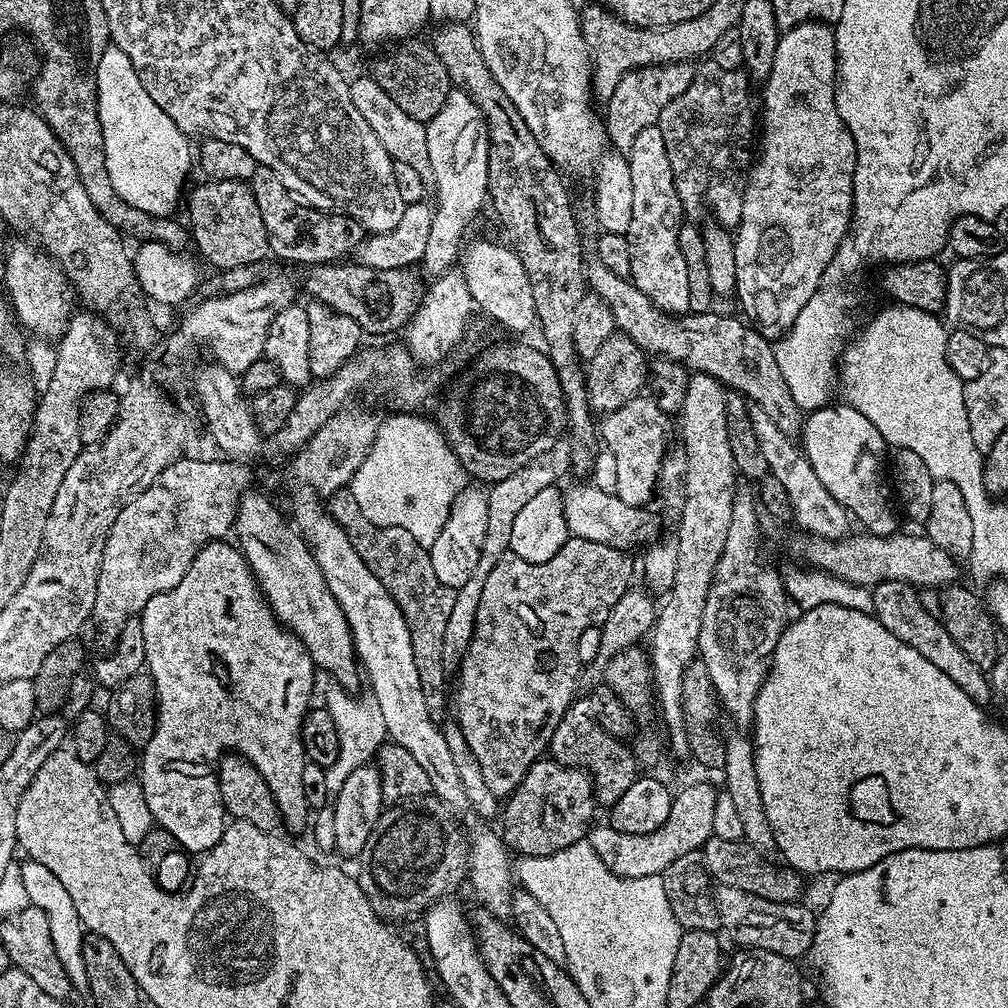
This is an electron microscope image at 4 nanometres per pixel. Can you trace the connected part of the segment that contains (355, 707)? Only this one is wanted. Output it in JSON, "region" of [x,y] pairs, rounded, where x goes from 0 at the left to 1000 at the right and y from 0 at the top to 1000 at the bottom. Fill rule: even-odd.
{"region":[[[329,681],[329,684],[322,688],[319,698],[324,702],[327,712],[331,712],[331,721],[335,724],[335,756],[331,756],[331,760],[321,764],[323,784],[326,791],[331,792],[335,784],[339,784],[339,776],[343,776],[343,772],[347,772],[351,764],[366,757],[376,747],[377,741],[385,734],[385,725],[383,712],[379,712],[379,704],[368,692],[356,694],[346,684]]]}

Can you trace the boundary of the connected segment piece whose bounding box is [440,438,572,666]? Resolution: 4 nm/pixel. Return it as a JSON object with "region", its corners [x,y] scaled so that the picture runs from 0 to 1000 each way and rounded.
{"region":[[[557,435],[542,446],[542,450],[536,450],[530,454],[518,466],[510,466],[502,474],[487,481],[483,485],[484,501],[482,502],[482,530],[478,534],[478,550],[474,550],[474,562],[470,562],[470,569],[459,581],[451,584],[450,602],[446,604],[446,613],[442,616],[442,629],[437,632],[437,650],[441,660],[455,660],[456,655],[464,648],[466,637],[470,633],[470,617],[474,613],[474,593],[478,593],[478,581],[482,581],[482,573],[494,554],[506,546],[506,530],[510,523],[510,514],[518,507],[518,502],[526,498],[537,486],[549,483],[560,471],[564,471],[567,462],[565,454],[565,442],[563,436]]]}

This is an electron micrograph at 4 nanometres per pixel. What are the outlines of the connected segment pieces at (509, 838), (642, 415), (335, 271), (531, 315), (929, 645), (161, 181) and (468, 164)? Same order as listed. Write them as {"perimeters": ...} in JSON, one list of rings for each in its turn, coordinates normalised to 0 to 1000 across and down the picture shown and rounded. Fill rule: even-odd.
{"perimeters":[[[[537,752],[529,756],[526,764],[522,764],[522,772],[518,772],[516,779],[499,799],[498,832],[513,850],[554,847],[554,843],[562,843],[562,839],[569,839],[582,830],[589,817],[587,809],[590,806],[593,806],[593,799],[587,783],[587,773],[576,762],[566,762],[547,752]]],[[[646,392],[629,393],[611,408],[602,410],[595,419],[593,429],[600,445],[612,455],[613,471],[610,491],[621,502],[638,504],[646,501],[647,491],[653,487],[655,460],[665,444],[663,439],[664,410],[658,409]]],[[[330,260],[327,262],[311,262],[302,274],[302,290],[313,301],[321,302],[335,312],[343,312],[343,315],[351,315],[355,319],[358,330],[369,333],[381,333],[384,329],[396,330],[404,321],[407,314],[413,311],[418,298],[421,296],[423,282],[416,273],[412,274],[409,266],[395,268],[371,268],[363,263],[350,260]]],[[[472,238],[458,250],[458,269],[462,284],[466,284],[469,303],[476,306],[488,317],[493,317],[508,329],[520,329],[533,320],[530,292],[526,292],[526,276],[503,241],[487,242],[484,238]]],[[[880,575],[868,580],[864,586],[869,615],[875,617],[875,621],[879,621],[879,625],[883,625],[887,633],[895,633],[899,641],[907,641],[907,645],[911,645],[920,658],[931,661],[931,665],[935,665],[935,669],[938,669],[942,677],[947,677],[958,688],[958,692],[962,692],[967,698],[979,700],[985,697],[981,668],[966,661],[966,657],[962,657],[962,652],[951,643],[950,637],[946,637],[942,629],[938,629],[938,621],[935,621],[935,617],[931,617],[931,613],[927,613],[927,609],[919,605],[919,601],[915,601],[913,588],[908,579]]],[[[113,46],[107,47],[97,62],[95,104],[105,149],[106,173],[114,191],[143,211],[170,215],[175,201],[178,198],[180,201],[183,178],[192,167],[192,147],[187,144],[188,136],[173,125],[173,117],[145,93],[145,85],[141,85],[141,77],[137,77],[137,69],[133,69],[129,58]]],[[[447,91],[438,109],[424,120],[423,150],[427,153],[428,182],[433,183],[434,198],[431,198],[431,219],[427,224],[419,267],[422,275],[432,276],[445,269],[451,258],[453,261],[458,244],[456,237],[464,226],[464,220],[484,198],[484,125],[478,109],[460,91]]]]}

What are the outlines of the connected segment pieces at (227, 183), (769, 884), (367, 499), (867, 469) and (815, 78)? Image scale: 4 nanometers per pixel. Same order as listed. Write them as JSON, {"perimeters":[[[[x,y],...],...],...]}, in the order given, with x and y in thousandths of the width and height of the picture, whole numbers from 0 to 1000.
{"perimeters":[[[[203,178],[201,182],[190,191],[188,189],[185,194],[185,222],[188,227],[189,241],[194,241],[195,248],[214,268],[265,259],[268,251],[264,220],[260,220],[260,208],[256,208],[256,200],[252,200],[249,182],[240,179],[207,178]]],[[[706,828],[696,842],[698,862],[713,880],[740,883],[740,887],[752,887],[752,891],[760,891],[777,897],[793,894],[794,888],[798,885],[799,870],[781,859],[769,861],[766,855],[763,850],[752,847],[752,843],[748,843],[737,832],[717,833]]],[[[389,411],[385,421],[384,417],[378,420],[373,428],[371,442],[367,442],[367,450],[363,450],[359,462],[355,462],[347,486],[351,490],[351,498],[355,498],[355,506],[359,506],[368,520],[380,524],[395,522],[411,530],[420,544],[428,545],[431,534],[438,530],[438,522],[446,510],[450,494],[461,483],[462,469],[436,424],[430,418],[428,421],[417,413],[409,412],[413,411]]],[[[822,399],[816,405],[801,410],[798,414],[798,424],[796,426],[796,447],[804,462],[808,464],[808,470],[812,470],[812,478],[827,490],[829,497],[840,506],[842,513],[854,520],[858,529],[867,532],[887,532],[890,531],[889,508],[887,503],[887,485],[883,479],[883,464],[877,460],[877,447],[879,441],[875,431],[871,431],[871,423],[867,423],[859,411],[847,407],[839,399]]],[[[801,20],[800,23],[790,25],[779,31],[772,42],[772,51],[768,53],[768,69],[762,78],[757,80],[758,87],[758,136],[752,139],[752,154],[742,172],[742,184],[738,187],[736,196],[736,216],[733,226],[729,227],[728,260],[730,261],[730,289],[729,297],[734,297],[733,309],[740,314],[741,320],[751,325],[761,337],[771,338],[779,333],[792,315],[796,304],[804,300],[804,296],[812,288],[817,275],[819,264],[827,256],[831,244],[841,235],[841,228],[845,225],[845,205],[847,204],[847,165],[849,164],[849,146],[847,137],[835,121],[829,104],[829,33],[816,22]]]]}

